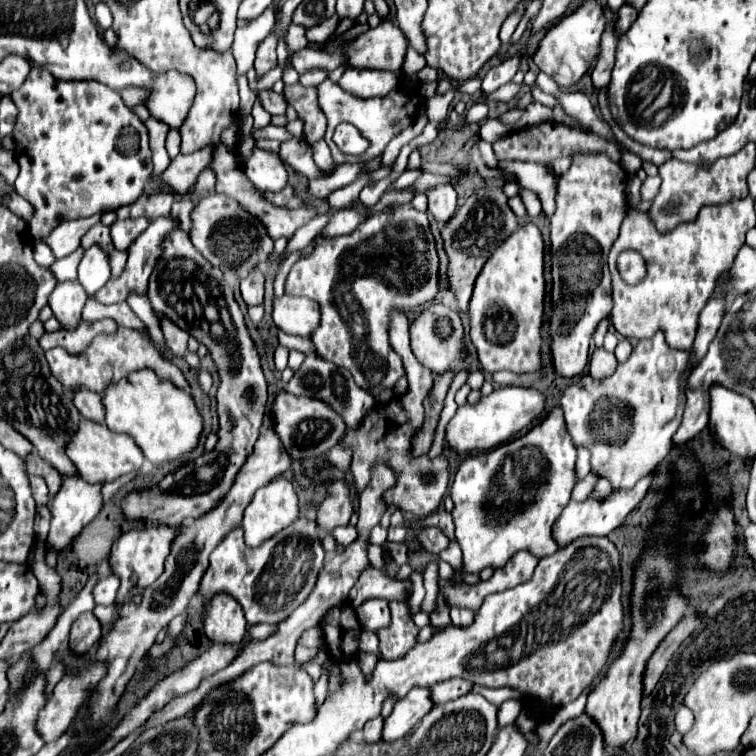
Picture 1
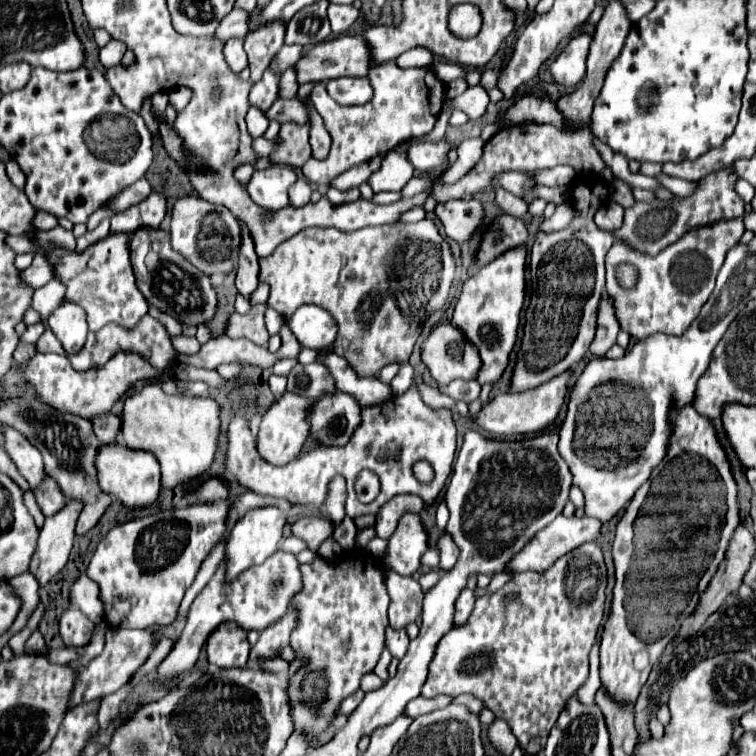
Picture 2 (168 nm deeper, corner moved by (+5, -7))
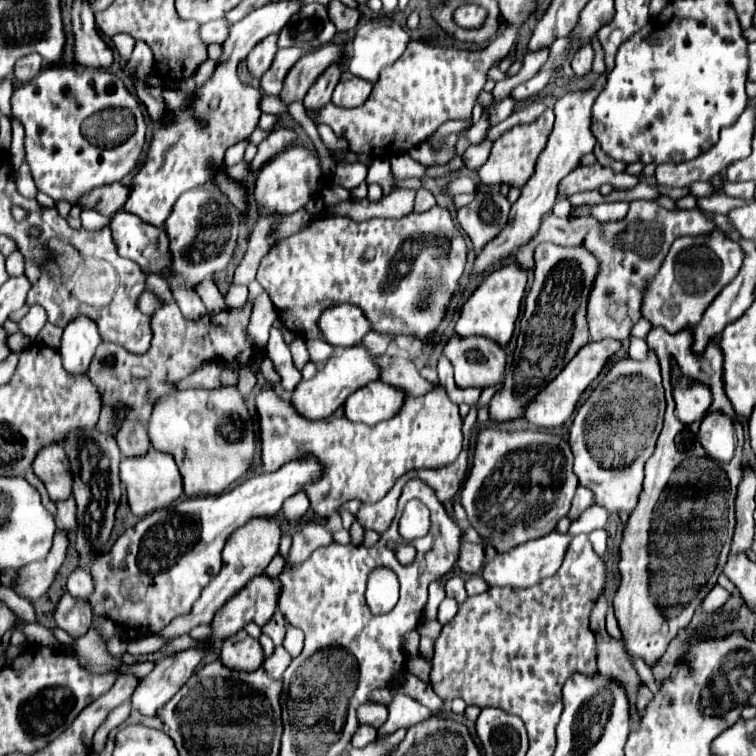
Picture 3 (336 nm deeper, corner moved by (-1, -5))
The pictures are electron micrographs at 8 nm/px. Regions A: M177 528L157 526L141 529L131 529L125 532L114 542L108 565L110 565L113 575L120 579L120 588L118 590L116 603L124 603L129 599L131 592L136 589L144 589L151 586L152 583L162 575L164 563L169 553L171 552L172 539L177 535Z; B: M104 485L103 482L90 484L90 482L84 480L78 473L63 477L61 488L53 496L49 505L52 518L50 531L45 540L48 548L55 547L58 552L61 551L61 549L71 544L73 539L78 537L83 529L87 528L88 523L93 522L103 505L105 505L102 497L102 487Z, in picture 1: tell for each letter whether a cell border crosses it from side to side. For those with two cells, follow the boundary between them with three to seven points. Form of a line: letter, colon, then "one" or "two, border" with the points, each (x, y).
A: one
B: one

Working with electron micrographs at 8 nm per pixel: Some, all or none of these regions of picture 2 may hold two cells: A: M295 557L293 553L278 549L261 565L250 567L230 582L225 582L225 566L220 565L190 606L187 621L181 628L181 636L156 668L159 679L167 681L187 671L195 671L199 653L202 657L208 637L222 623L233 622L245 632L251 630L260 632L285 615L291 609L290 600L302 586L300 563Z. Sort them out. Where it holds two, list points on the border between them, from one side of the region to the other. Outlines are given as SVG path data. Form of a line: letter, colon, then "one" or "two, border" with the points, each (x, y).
A: one

